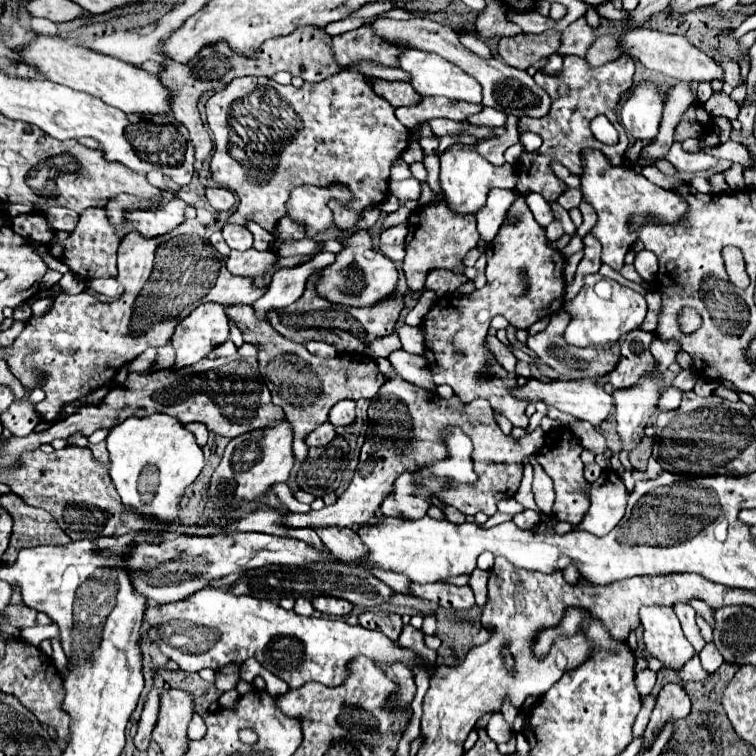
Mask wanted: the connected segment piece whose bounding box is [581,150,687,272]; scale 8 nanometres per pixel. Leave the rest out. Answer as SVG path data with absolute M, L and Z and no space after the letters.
M585 150L585 158L587 158L587 168L581 178L583 202L591 204L599 216L599 222L593 226L591 232L599 238L603 246L601 262L609 264L613 270L619 272L625 264L623 258L627 250L637 240L637 234L629 230L629 216L631 214L655 214L661 218L661 222L677 222L687 212L687 202L681 196L651 184L643 174L639 174L625 162L617 166L611 164L611 160L601 150Z

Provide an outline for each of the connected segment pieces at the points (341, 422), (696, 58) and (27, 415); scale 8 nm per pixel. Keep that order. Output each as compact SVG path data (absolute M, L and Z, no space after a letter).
M341 400L337 402L331 412L329 412L329 420L335 426L345 426L351 424L355 420L355 402L353 400Z
M645 26L625 30L625 34L619 38L619 54L629 54L629 56L641 60L647 68L661 72L661 74L667 74L669 78L683 80L683 82L689 82L689 80L703 82L703 80L723 78L721 66L717 66L711 56L707 56L705 52L701 52L699 48L689 44L683 36L667 34L661 30L651 30Z
M23 398L19 404L9 406L9 410L1 414L1 422L13 436L27 436L39 424L39 416L35 414L35 406Z

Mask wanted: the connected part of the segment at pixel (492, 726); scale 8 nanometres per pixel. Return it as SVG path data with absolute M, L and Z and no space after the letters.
M495 712L493 716L491 716L491 720L489 720L489 724L485 726L485 730L487 730L487 734L489 734L489 738L493 740L493 742L497 742L497 744L501 744L501 742L509 742L511 740L511 726L507 724L507 720L503 718L503 714L501 712Z

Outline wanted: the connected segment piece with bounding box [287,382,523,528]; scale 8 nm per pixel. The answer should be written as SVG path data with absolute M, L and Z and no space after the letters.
M385 382L379 390L381 410L369 410L369 428L365 436L365 444L361 448L359 466L349 488L337 498L335 504L325 506L323 510L311 510L307 514L289 514L287 526L353 526L371 520L381 506L383 496L391 490L395 478L405 470L419 470L433 462L435 458L443 458L443 440L439 438L439 430L443 426L459 426L465 434L471 434L473 440L473 462L475 470L479 470L479 482L475 486L457 486L449 490L441 490L439 498L451 506L455 506L463 514L475 516L477 512L485 512L493 516L497 512L499 496L503 494L511 498L519 488L519 470L523 470L523 454L519 444L505 436L493 420L493 408L487 400L473 400L471 404L461 402L457 396L445 400L429 390L423 390L411 382Z

